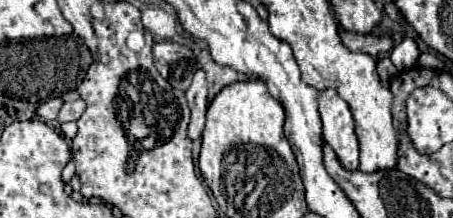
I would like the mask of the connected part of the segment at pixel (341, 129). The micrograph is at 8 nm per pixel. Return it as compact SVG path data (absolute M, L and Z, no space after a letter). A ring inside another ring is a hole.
M326 89L320 95L320 115L324 141L334 149L340 165L354 171L358 167L358 141L348 103L334 89Z

